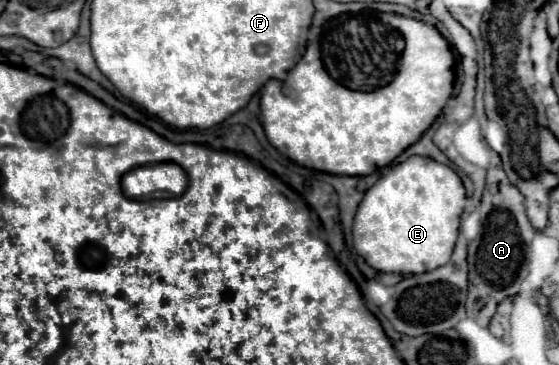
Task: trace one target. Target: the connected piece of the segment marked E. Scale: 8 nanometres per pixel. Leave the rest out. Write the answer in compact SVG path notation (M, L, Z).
M413 155L403 163L385 168L379 181L365 193L353 223L355 251L367 261L367 265L371 265L377 271L401 273L401 275L433 271L451 259L457 241L459 217L463 209L465 209L465 187L459 175L451 167L441 165L431 157Z

